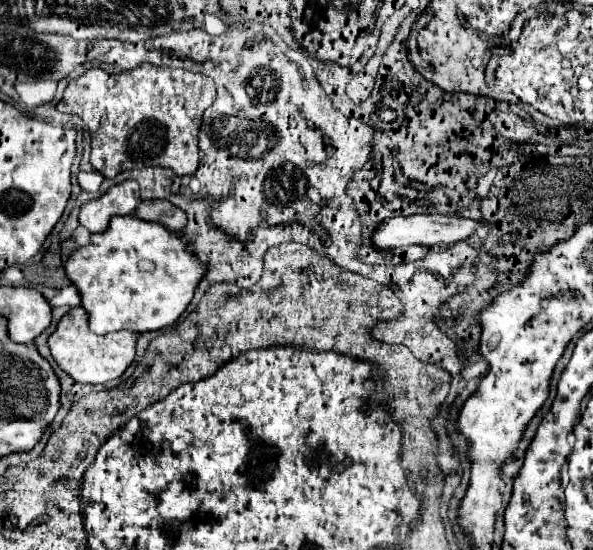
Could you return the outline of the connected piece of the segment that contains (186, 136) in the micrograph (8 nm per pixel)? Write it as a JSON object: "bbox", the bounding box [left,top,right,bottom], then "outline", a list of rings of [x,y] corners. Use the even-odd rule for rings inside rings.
{"bbox":[56,64,216,178],"outline":[[[140,64],[134,70],[122,74],[108,74],[100,68],[88,70],[82,78],[68,84],[64,98],[56,104],[56,110],[74,114],[84,120],[92,136],[90,162],[94,170],[102,172],[106,178],[114,178],[124,170],[146,168],[154,164],[160,168],[170,168],[178,176],[192,176],[198,168],[198,132],[202,126],[202,114],[214,102],[214,98],[216,86],[202,74],[182,68]]]}

